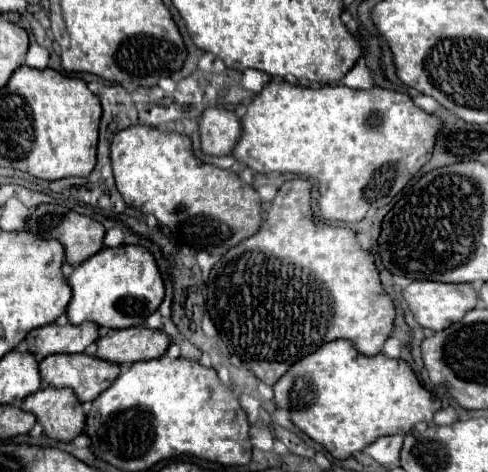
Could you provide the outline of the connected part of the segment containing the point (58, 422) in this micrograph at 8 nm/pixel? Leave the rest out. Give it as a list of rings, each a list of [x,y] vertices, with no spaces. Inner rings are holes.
[[[44,386],[22,402],[22,410],[38,416],[44,434],[56,440],[74,440],[86,426],[84,404],[72,388]]]

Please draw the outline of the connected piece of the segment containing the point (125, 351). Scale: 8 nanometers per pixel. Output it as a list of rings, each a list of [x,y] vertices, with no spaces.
[[[146,326],[122,328],[122,330],[104,328],[96,344],[98,344],[96,352],[98,358],[124,364],[124,362],[160,358],[162,354],[166,354],[170,346],[170,336],[162,330],[150,330]]]

